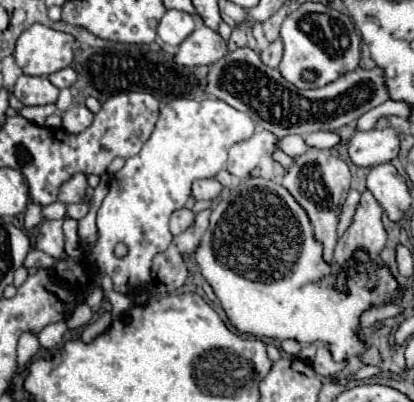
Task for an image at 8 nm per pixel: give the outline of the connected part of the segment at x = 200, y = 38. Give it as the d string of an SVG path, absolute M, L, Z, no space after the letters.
M193 31L187 41L179 45L175 61L179 65L211 65L227 53L227 41L217 31Z

